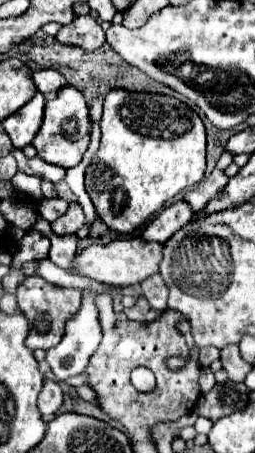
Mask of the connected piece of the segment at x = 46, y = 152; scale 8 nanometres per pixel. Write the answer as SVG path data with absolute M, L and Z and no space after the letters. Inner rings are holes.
M66 85L58 91L58 97L54 101L46 103L44 121L40 131L32 139L32 145L36 147L38 157L44 159L46 163L52 163L64 169L76 167L90 145L90 125L92 125L92 119L88 115L88 105L84 101L84 95L76 87Z

